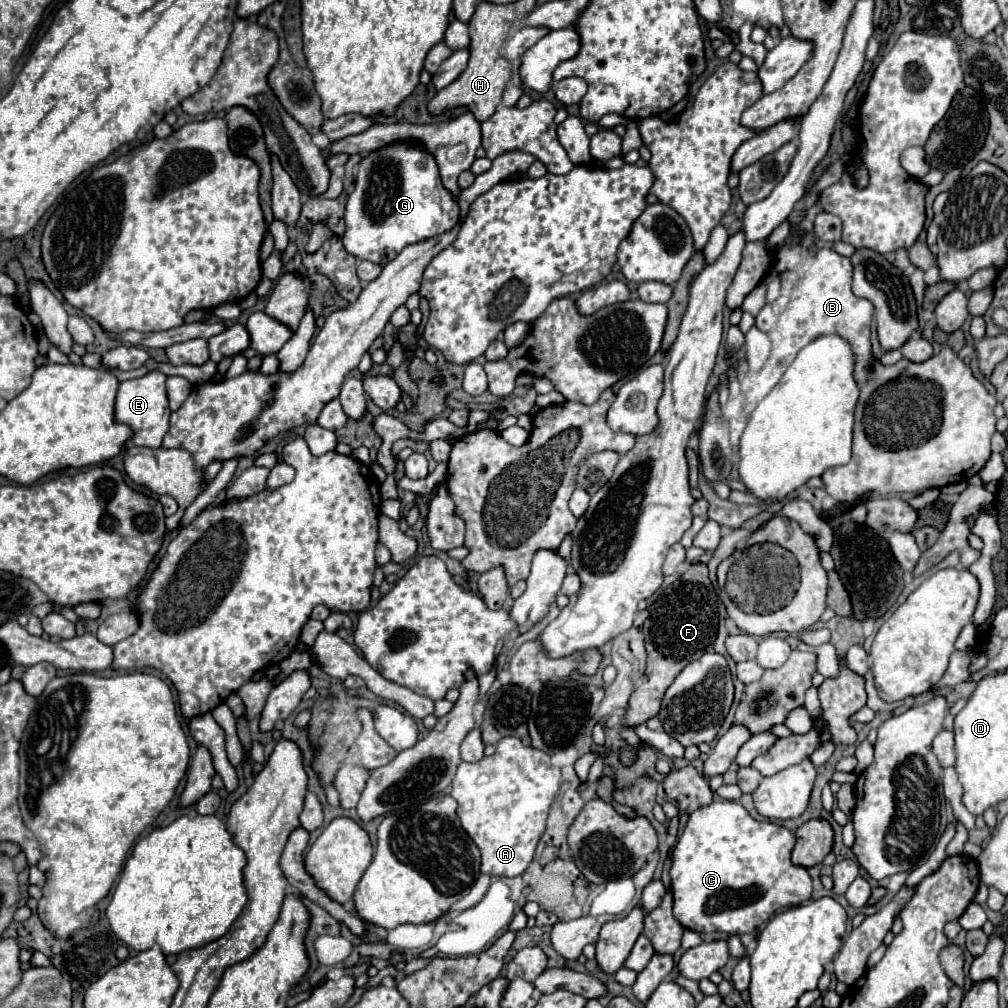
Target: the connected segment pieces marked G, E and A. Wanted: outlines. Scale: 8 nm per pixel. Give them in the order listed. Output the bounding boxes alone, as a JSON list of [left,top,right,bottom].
[[343,143,459,265],[115,371,169,447],[451,737,561,877]]

